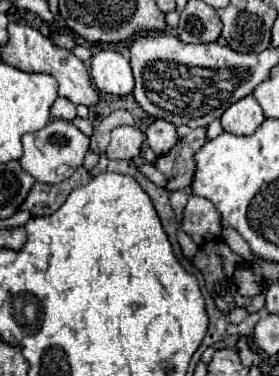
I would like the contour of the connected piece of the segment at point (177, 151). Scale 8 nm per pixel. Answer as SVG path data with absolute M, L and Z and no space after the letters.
M179 126L177 134L179 134L177 146L173 146L173 150L169 154L159 156L155 162L155 166L169 180L169 184L167 184L169 192L191 186L193 176L195 176L195 154L207 142L205 128L193 130L189 126Z

